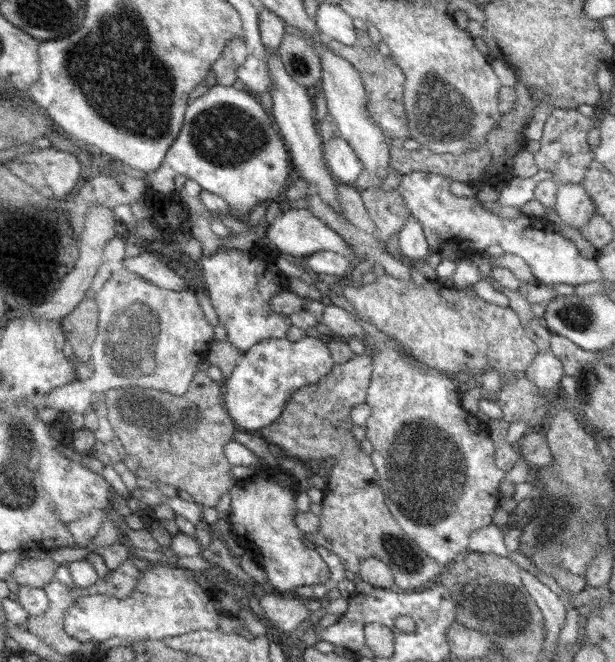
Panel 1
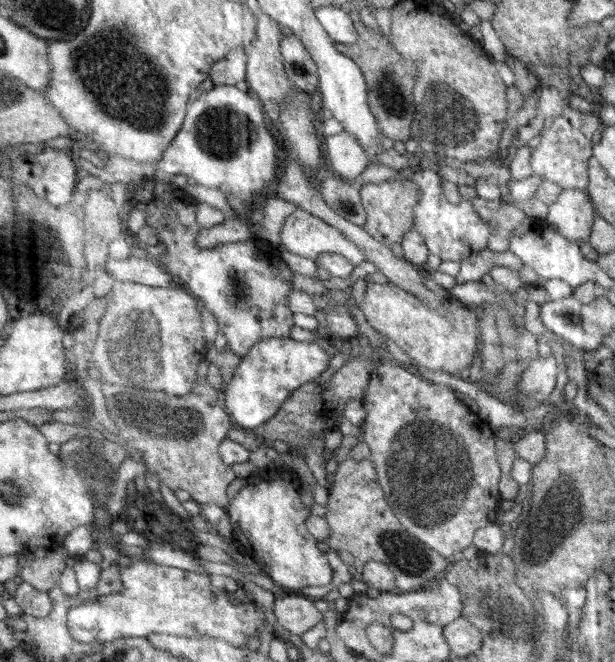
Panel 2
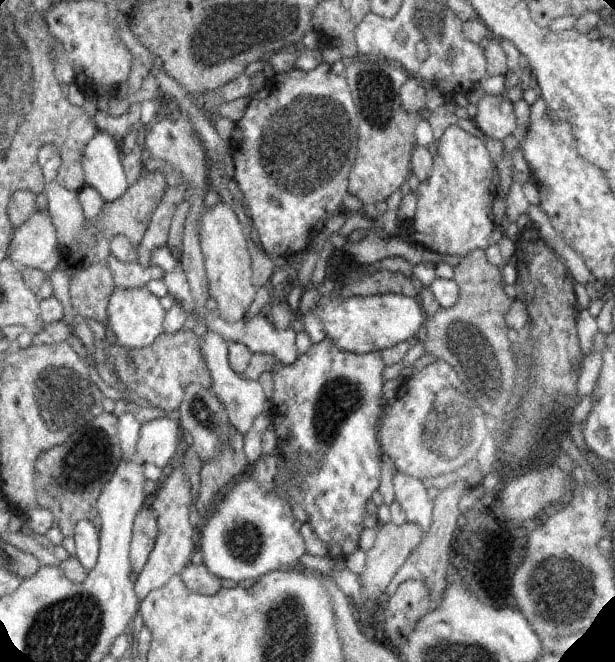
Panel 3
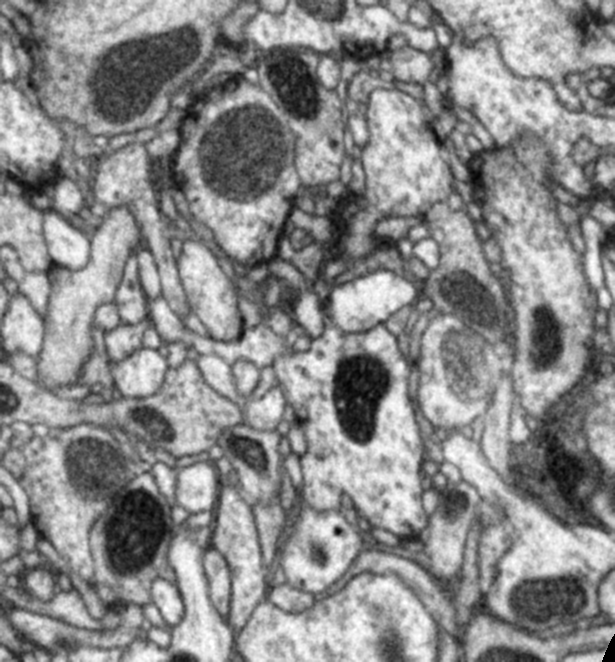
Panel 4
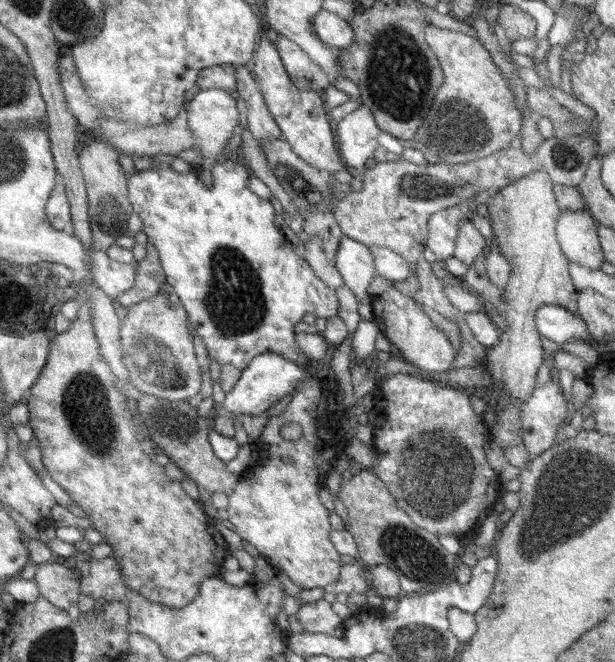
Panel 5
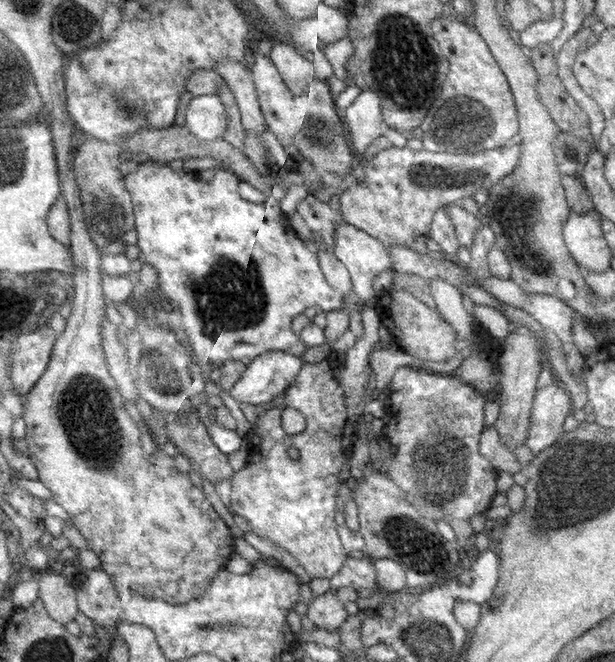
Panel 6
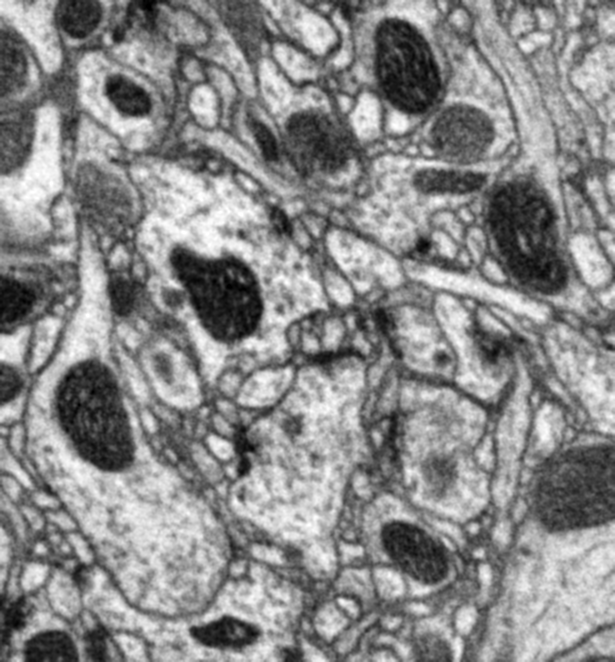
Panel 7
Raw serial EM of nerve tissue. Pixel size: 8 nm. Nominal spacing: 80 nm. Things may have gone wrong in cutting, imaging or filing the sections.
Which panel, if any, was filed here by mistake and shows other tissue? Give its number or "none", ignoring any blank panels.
none

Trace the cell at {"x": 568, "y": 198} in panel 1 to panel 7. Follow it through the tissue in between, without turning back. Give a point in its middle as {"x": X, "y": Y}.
{"x": 594, "y": 269}

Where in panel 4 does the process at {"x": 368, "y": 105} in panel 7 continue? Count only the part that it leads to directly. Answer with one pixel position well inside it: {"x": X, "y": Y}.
{"x": 195, "y": 489}

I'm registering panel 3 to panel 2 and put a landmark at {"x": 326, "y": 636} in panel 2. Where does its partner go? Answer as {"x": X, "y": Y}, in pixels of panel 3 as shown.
{"x": 491, "y": 87}

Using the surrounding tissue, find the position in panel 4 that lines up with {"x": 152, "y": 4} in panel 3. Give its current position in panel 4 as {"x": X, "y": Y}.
{"x": 55, "y": 71}

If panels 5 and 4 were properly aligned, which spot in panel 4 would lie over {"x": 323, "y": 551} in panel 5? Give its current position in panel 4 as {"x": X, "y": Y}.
{"x": 374, "y": 121}

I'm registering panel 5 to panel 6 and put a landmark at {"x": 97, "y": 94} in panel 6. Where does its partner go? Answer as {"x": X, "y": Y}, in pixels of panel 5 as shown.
{"x": 99, "y": 86}

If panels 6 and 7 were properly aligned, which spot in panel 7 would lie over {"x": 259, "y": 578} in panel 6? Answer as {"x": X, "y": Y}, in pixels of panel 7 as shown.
{"x": 257, "y": 586}

